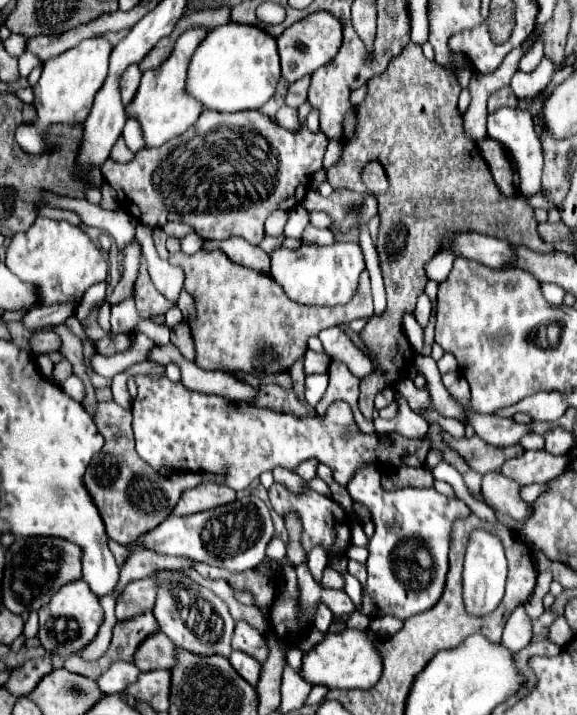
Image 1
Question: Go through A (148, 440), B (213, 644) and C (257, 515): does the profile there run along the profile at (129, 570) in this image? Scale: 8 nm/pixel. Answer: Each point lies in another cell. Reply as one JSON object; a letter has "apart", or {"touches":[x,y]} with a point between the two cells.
{"A":"apart","B":{"touches":[164,570]},"C":{"touches":[168,555]}}

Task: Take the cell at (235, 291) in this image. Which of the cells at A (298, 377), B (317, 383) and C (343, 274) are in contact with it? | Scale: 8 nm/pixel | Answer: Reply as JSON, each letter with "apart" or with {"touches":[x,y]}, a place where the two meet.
{"A":{"touches":[294,363]},"B":"apart","C":{"touches":[314,305]}}

